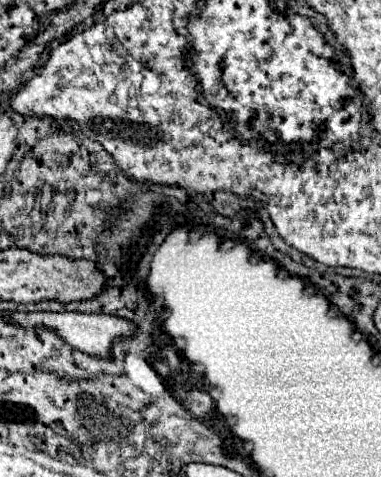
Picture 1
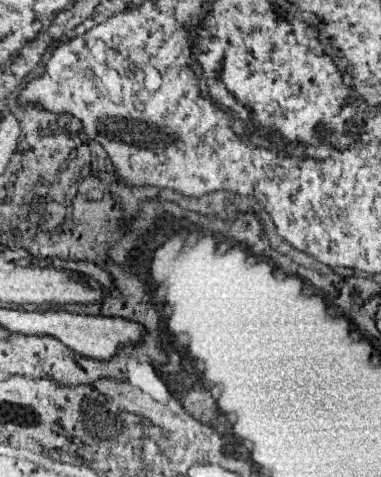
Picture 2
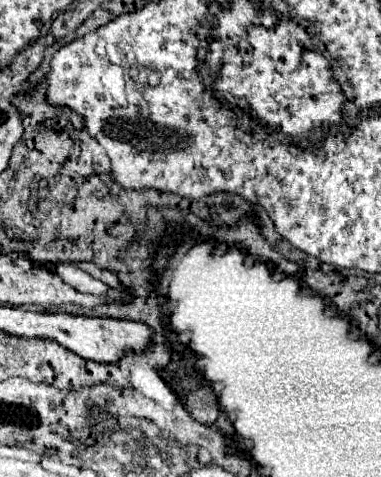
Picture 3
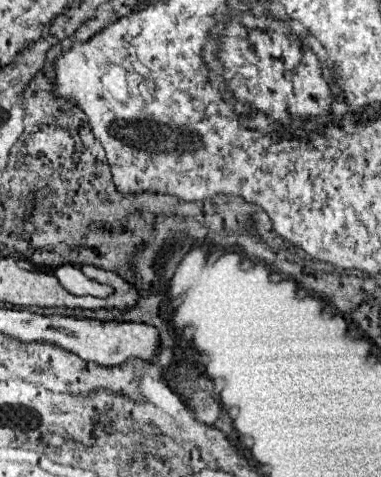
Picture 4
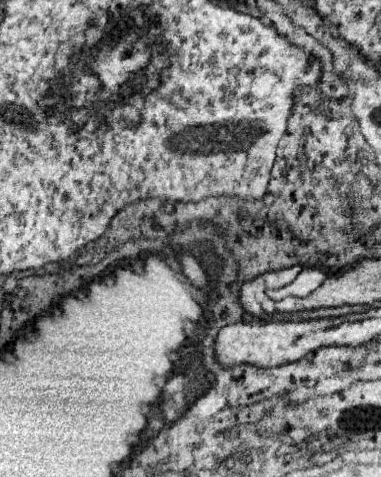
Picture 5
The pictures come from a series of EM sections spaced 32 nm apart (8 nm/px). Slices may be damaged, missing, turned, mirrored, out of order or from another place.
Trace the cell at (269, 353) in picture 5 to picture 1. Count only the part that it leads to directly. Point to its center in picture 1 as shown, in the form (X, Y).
(94, 335)

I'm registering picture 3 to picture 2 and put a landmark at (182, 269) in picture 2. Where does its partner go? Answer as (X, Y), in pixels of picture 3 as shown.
(182, 269)

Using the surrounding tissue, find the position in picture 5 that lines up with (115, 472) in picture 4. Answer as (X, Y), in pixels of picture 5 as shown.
(265, 472)

